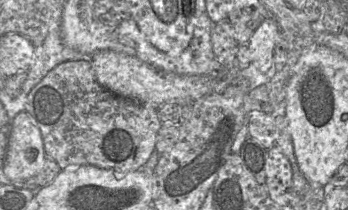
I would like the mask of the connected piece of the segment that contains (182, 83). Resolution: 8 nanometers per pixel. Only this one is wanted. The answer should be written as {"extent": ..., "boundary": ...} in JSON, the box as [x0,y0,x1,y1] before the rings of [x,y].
{"extent":[90,50,278,108],"boundary":[[[111,50],[96,52],[90,56],[90,61],[97,81],[105,89],[155,108],[177,98],[191,98],[196,101],[206,95],[223,92],[228,86],[240,87],[247,94],[251,89],[267,84],[278,72],[275,64],[263,73],[251,63],[246,69],[221,68],[208,75],[178,75],[158,70],[136,57]]]}

